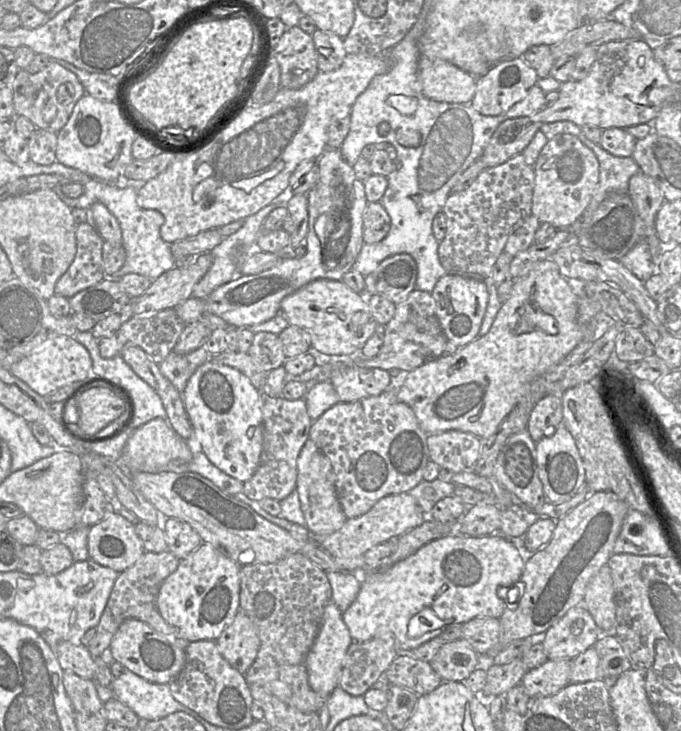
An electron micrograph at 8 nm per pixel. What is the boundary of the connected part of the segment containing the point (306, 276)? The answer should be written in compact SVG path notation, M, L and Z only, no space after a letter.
M327 148L317 159L319 179L317 184L306 194L308 199L308 231L306 235L306 253L301 258L283 259L274 267L253 275L237 275L232 281L219 286L205 298L190 297L174 309L179 318L190 324L204 314L214 314L237 328L249 328L268 321L280 313L282 300L317 279L340 281L352 266L364 244L362 215L368 204L364 183L359 180L352 166L341 155L340 149Z

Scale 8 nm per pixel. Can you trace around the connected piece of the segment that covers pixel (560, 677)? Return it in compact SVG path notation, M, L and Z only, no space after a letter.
M547 660L528 670L520 685L530 697L552 696L567 686L570 681L571 660Z

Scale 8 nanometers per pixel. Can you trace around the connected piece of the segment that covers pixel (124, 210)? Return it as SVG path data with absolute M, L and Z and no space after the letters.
M123 173L115 182L104 182L90 176L90 180L83 185L84 192L79 198L69 197L70 200L65 198L66 204L71 208L89 209L95 202L101 202L118 220L122 230L126 259L124 265L108 277L112 280L120 280L129 273L136 273L154 280L175 267L170 244L160 235L160 228L165 222L163 214L157 210L143 209L136 202L140 184L144 183L129 182L124 178Z

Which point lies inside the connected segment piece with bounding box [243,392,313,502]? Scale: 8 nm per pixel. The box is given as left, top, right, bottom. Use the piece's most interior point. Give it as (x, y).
(286, 423)

